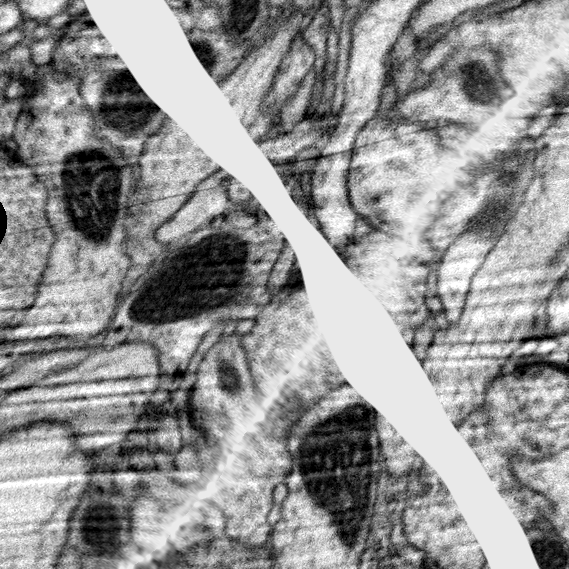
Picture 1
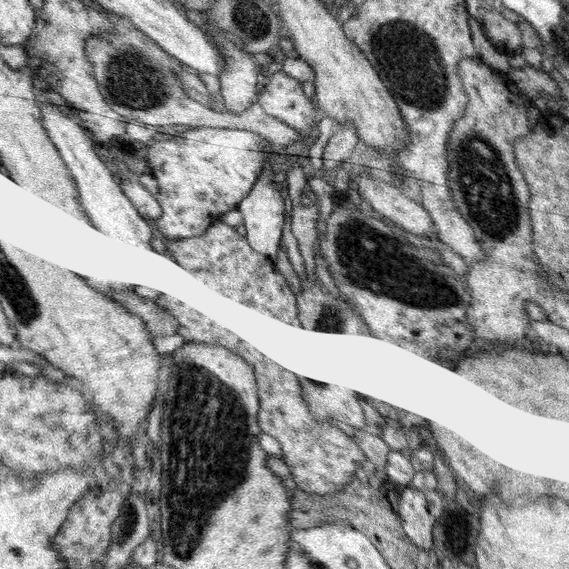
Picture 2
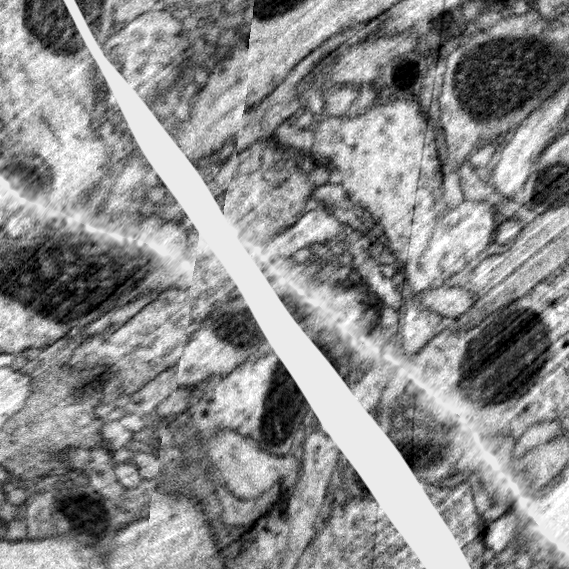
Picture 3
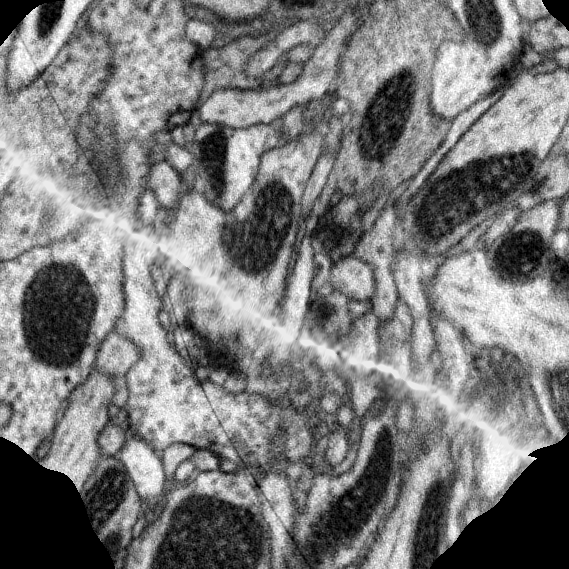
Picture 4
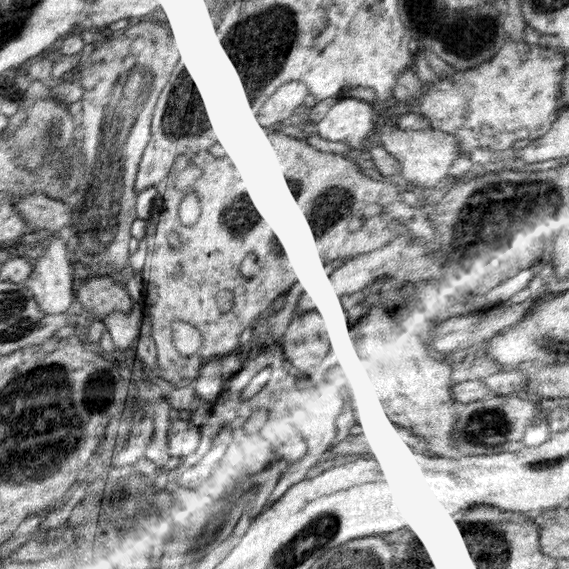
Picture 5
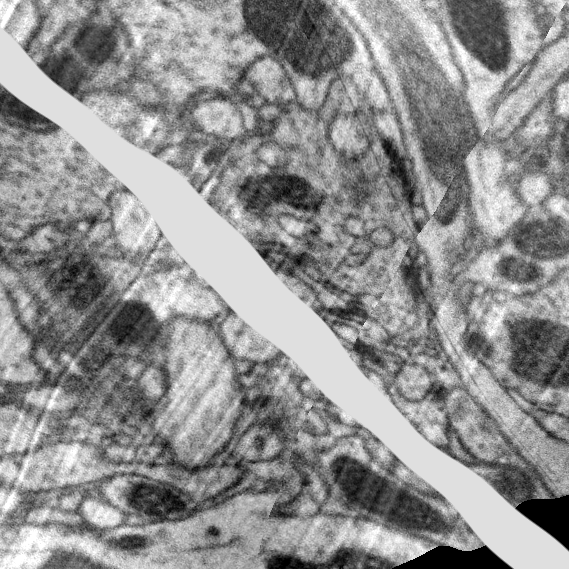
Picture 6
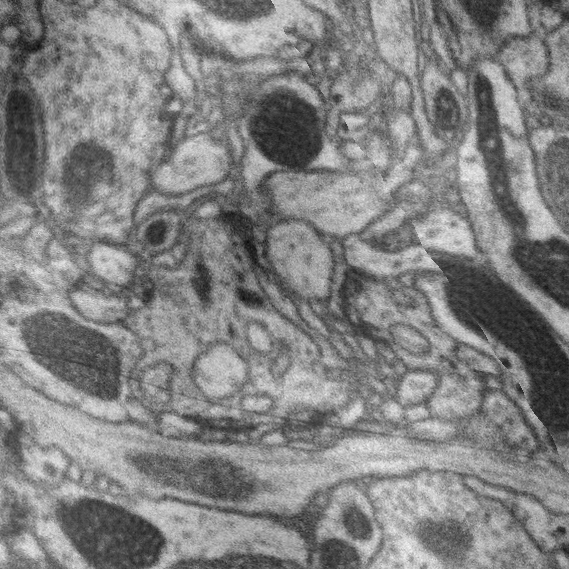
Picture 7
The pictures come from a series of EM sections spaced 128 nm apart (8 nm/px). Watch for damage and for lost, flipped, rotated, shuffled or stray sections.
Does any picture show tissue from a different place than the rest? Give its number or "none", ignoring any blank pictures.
none

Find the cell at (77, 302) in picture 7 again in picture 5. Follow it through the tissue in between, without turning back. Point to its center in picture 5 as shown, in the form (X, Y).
(289, 98)

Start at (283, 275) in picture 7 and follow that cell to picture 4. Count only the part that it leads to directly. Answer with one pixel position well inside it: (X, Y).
(352, 277)

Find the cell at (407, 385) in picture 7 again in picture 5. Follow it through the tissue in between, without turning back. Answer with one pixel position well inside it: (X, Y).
(183, 436)

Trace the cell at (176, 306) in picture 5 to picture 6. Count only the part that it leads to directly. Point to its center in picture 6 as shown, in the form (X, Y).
(317, 185)

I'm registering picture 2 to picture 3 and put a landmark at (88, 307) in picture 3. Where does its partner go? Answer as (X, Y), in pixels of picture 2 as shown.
(239, 456)

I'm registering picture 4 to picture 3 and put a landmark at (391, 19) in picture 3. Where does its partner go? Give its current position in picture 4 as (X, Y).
(351, 539)

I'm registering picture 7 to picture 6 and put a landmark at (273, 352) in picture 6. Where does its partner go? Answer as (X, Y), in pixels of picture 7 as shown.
(332, 264)

